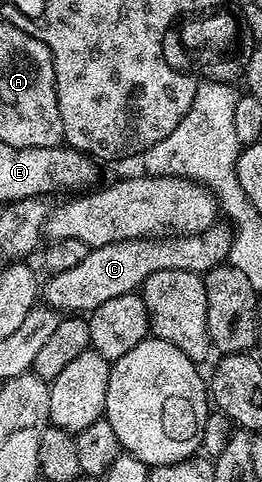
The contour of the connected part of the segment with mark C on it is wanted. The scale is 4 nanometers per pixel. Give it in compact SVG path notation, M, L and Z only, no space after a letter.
M215 222L208 230L197 232L195 236L125 240L119 244L92 248L80 266L53 273L50 281L41 285L41 303L58 314L89 314L104 306L104 302L120 298L120 294L138 292L143 282L156 274L156 270L208 273L227 259L233 246L235 229L229 223L222 223Z

